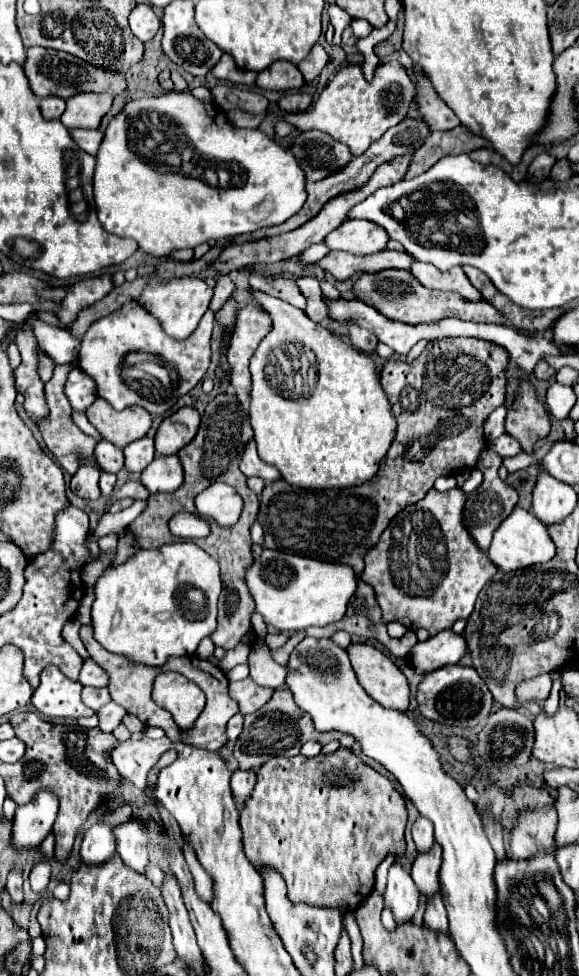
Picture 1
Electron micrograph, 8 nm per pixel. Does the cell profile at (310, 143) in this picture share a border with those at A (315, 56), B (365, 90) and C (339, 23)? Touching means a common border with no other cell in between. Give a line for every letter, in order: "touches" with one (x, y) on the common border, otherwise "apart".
A: apart
B: touches (332, 137)
C: apart

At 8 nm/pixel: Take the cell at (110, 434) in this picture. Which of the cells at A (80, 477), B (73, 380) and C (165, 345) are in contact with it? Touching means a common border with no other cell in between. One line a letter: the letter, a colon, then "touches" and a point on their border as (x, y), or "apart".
A: apart
B: touches (91, 403)
C: touches (125, 407)

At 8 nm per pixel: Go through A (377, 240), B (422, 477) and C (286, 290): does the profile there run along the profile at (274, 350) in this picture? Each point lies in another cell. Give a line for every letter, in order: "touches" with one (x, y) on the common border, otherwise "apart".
A: apart
B: touches (380, 462)
C: touches (278, 298)

